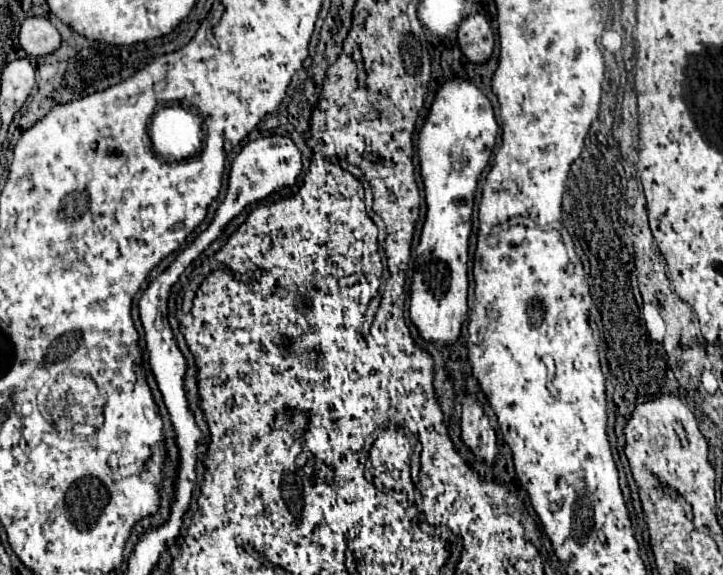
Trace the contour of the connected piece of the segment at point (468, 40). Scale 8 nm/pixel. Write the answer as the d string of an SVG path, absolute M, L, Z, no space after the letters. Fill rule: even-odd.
M469 14L459 26L459 46L461 52L471 62L485 62L495 46L493 30L483 14Z

